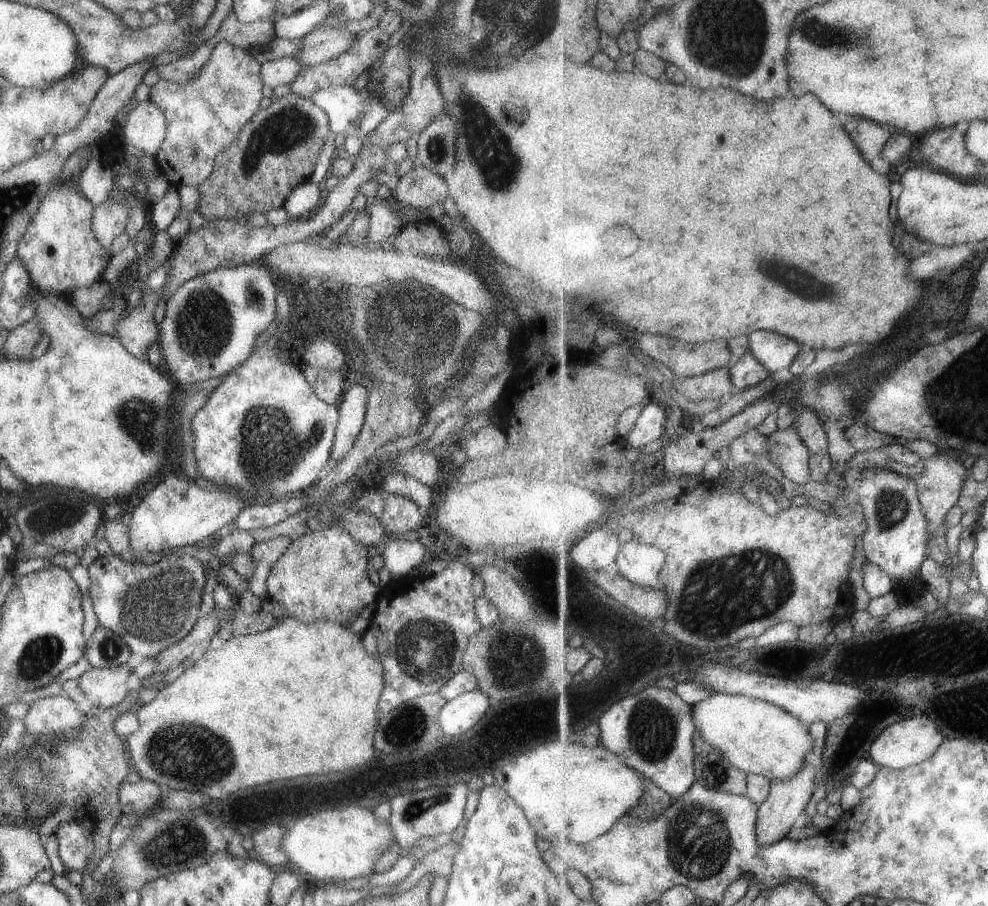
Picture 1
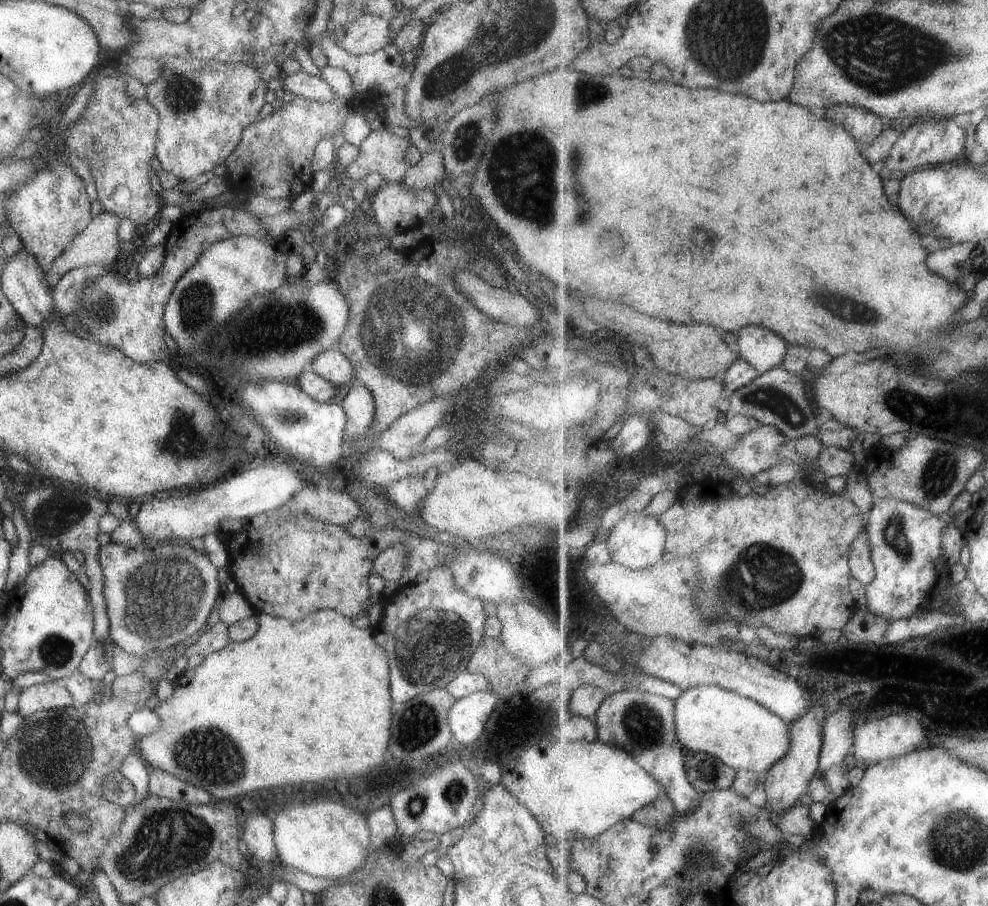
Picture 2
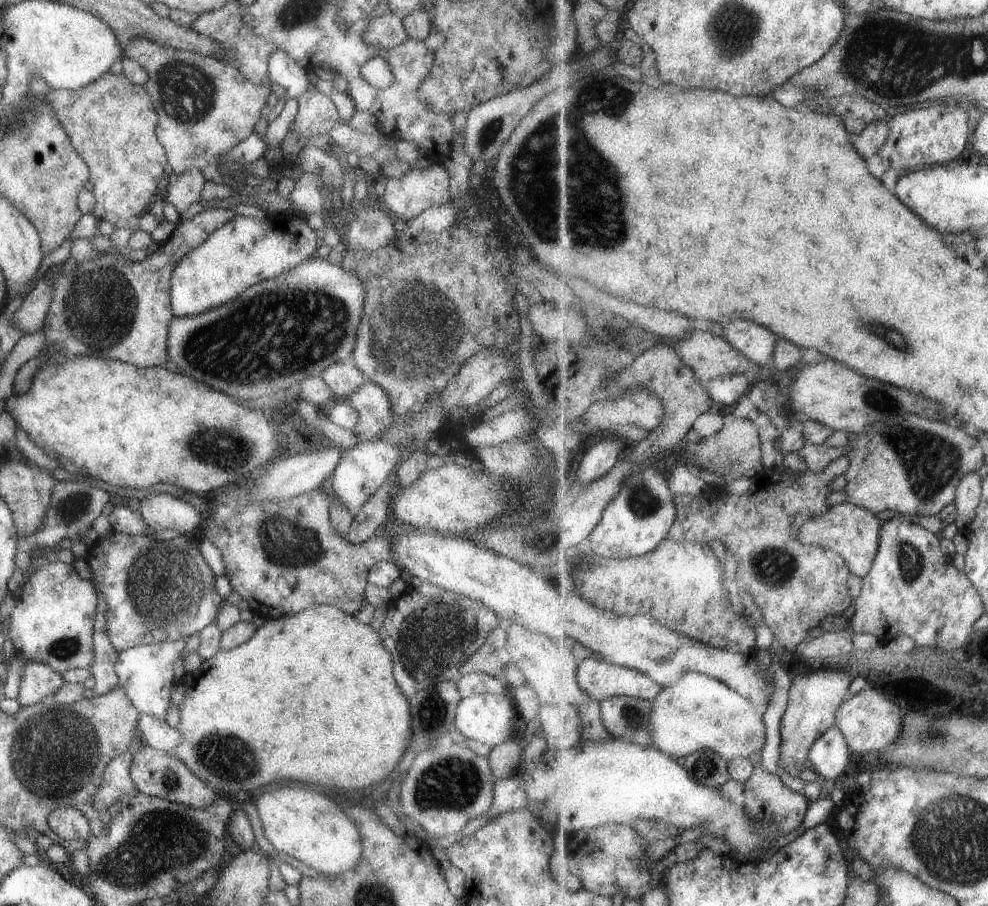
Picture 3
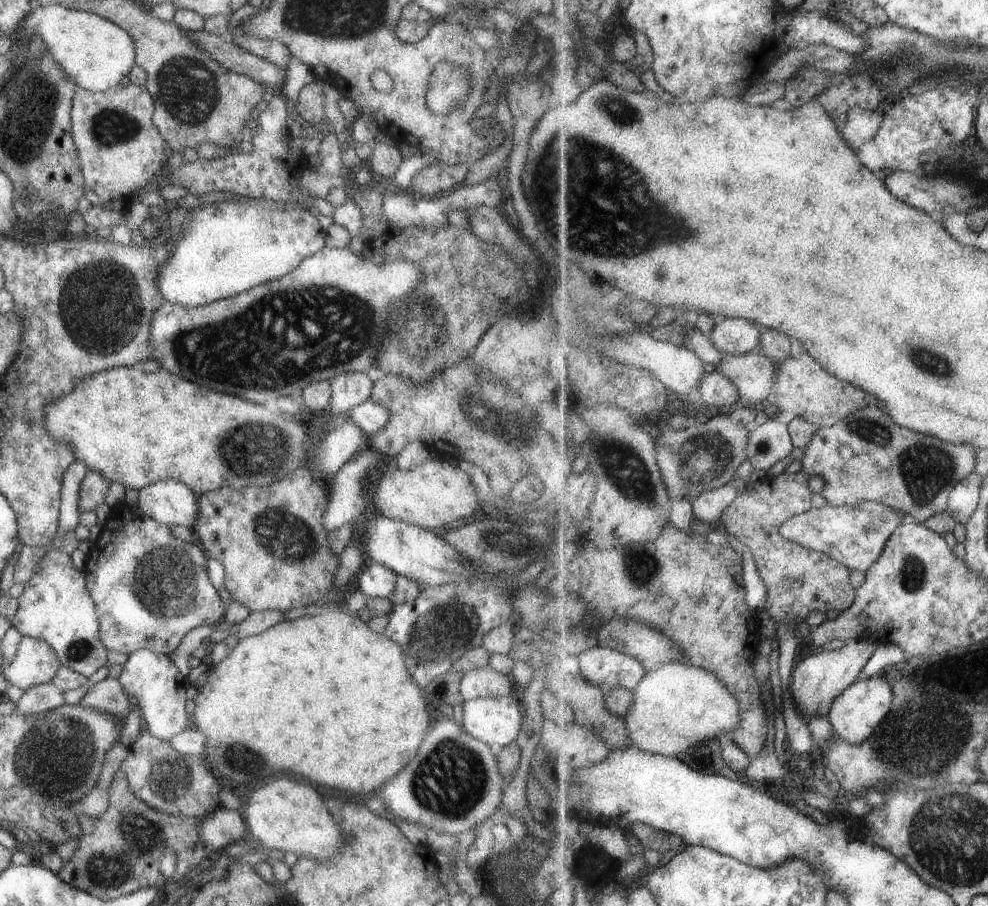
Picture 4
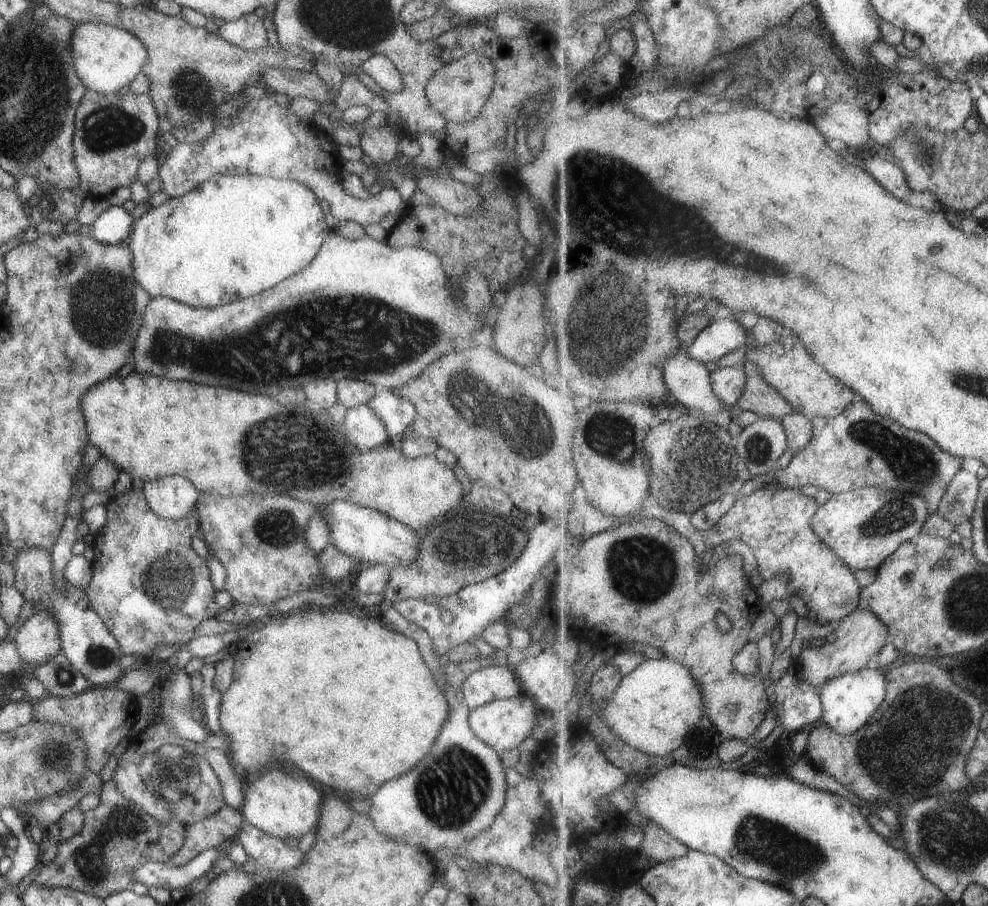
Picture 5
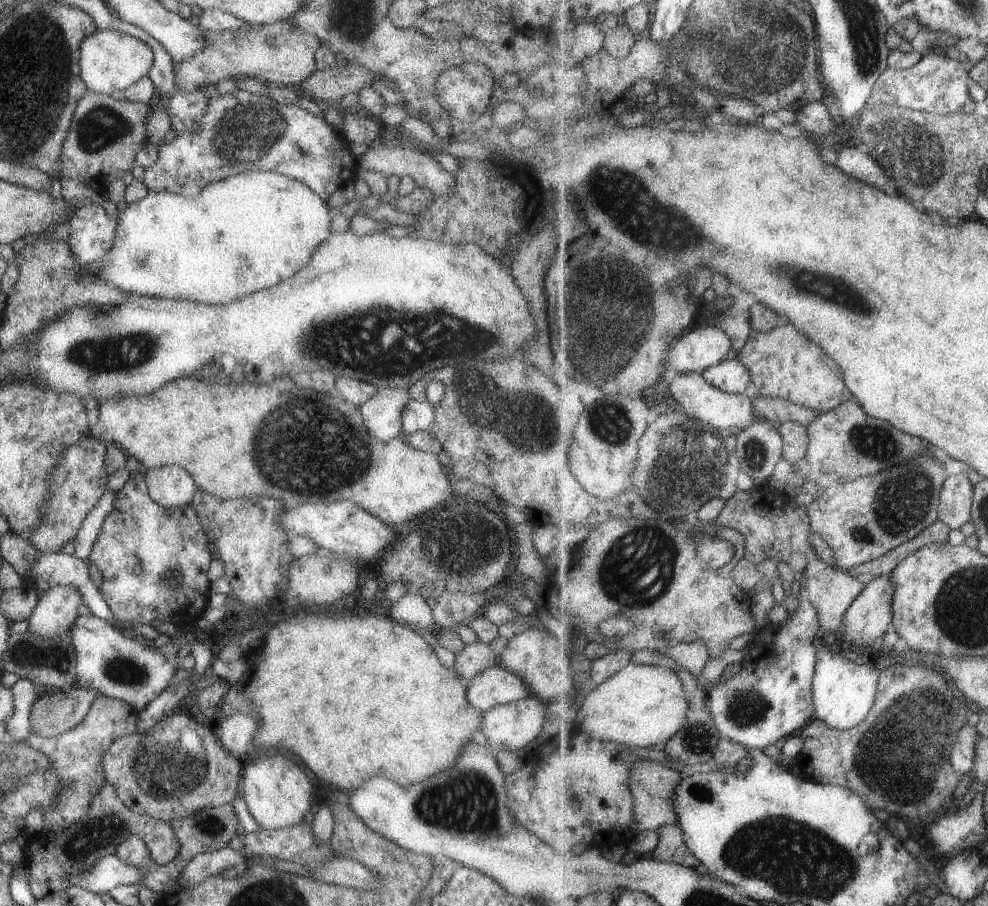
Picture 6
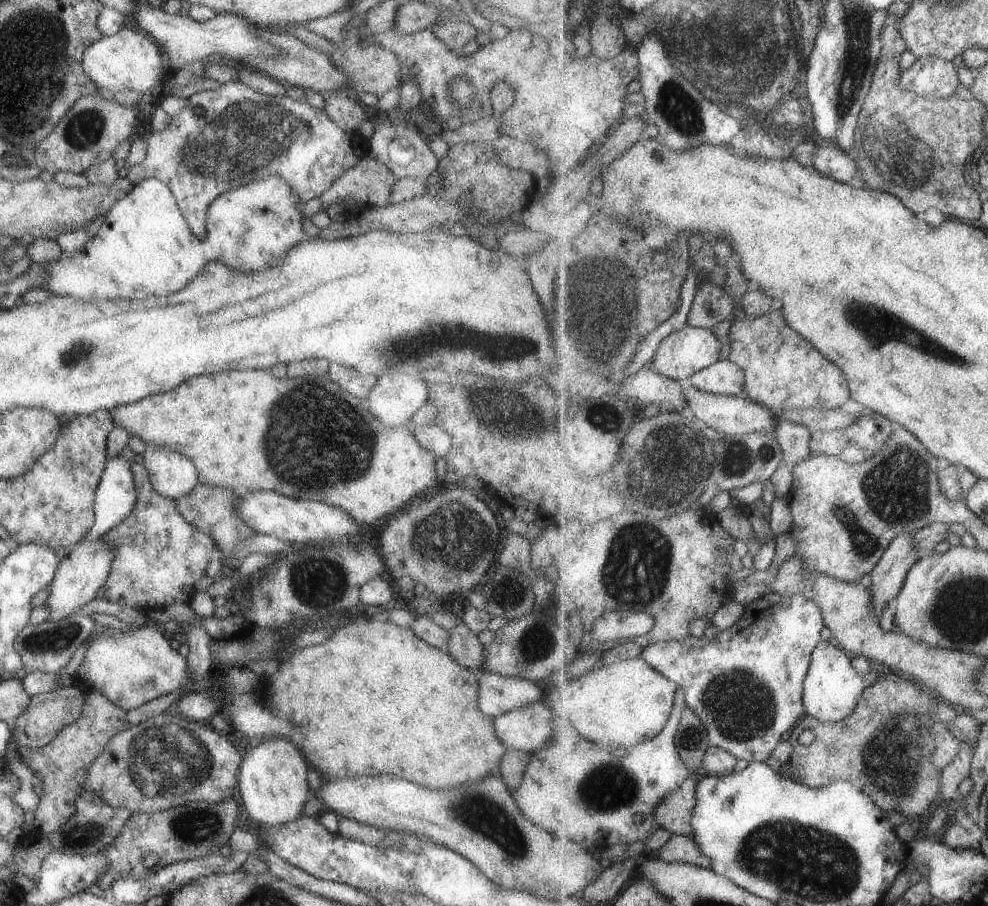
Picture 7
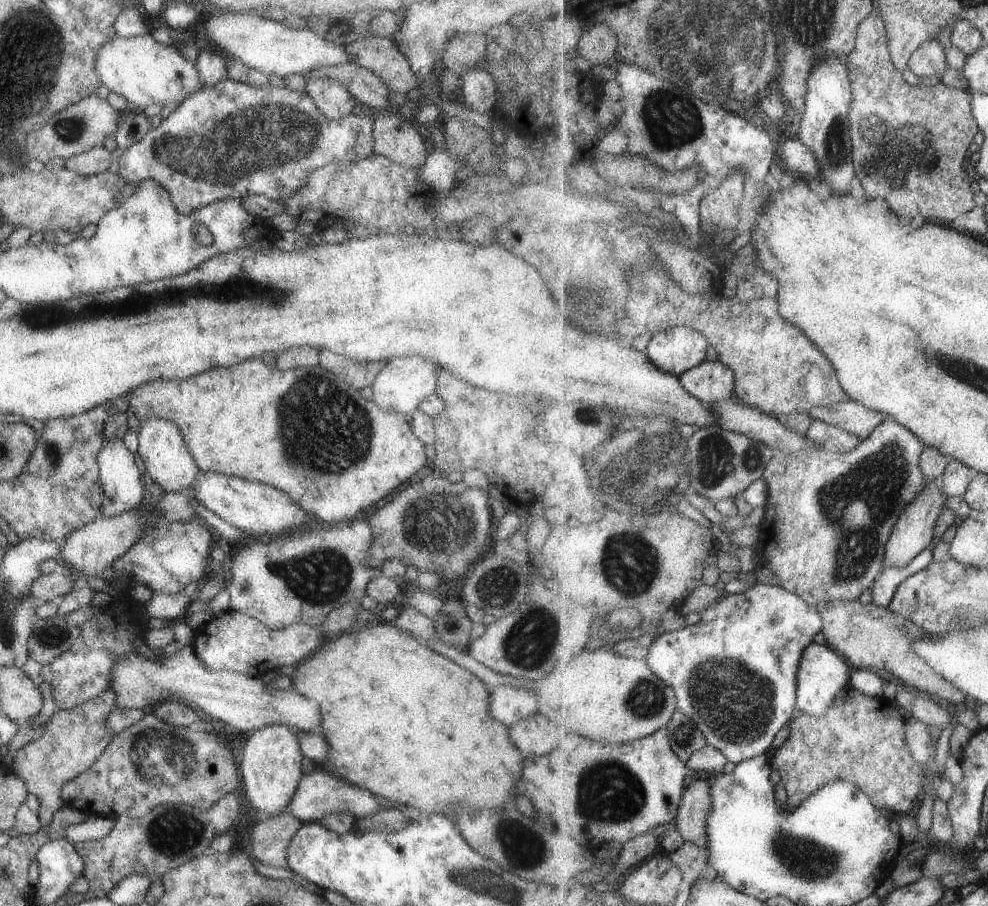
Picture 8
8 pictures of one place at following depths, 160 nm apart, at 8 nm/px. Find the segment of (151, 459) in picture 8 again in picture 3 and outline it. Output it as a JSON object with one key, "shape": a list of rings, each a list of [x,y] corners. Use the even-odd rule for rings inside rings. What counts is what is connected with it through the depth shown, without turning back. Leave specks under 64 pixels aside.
{"shape":[[[169,494],[145,496],[139,501],[137,512],[153,531],[171,528],[187,534],[201,524],[201,517],[190,503]]]}

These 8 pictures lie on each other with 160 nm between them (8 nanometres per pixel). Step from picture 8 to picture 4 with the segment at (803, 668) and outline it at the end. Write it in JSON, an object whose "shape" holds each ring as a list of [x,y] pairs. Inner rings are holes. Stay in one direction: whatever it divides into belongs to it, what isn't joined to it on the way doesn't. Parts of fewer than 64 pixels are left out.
{"shape":[[[876,674],[868,679],[859,679],[835,699],[827,716],[834,726],[836,736],[854,745],[869,741],[893,708],[893,690],[883,676]]]}

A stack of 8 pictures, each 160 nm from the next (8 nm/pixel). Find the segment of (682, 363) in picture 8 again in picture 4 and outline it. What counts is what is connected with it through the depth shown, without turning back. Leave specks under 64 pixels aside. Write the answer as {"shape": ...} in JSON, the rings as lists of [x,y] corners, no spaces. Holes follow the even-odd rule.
{"shape":[[[716,320],[710,337],[722,353],[742,355],[761,347],[762,332],[749,320]]]}

